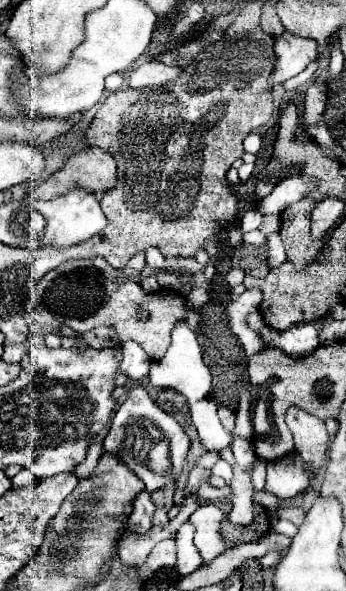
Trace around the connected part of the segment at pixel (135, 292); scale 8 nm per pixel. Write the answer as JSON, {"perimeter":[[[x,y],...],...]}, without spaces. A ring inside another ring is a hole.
{"perimeter":[[[126,281],[116,289],[116,293],[108,299],[108,303],[104,303],[92,317],[88,317],[88,321],[70,317],[70,319],[66,319],[66,327],[72,327],[78,333],[86,333],[94,327],[114,327],[120,343],[136,341],[152,361],[160,361],[170,345],[170,331],[174,329],[174,325],[178,321],[186,321],[194,331],[198,329],[198,321],[200,321],[200,315],[186,307],[186,301],[182,295],[176,295],[172,291],[144,293],[138,283]],[[140,311],[146,311],[150,317],[146,321],[138,321]]]}

